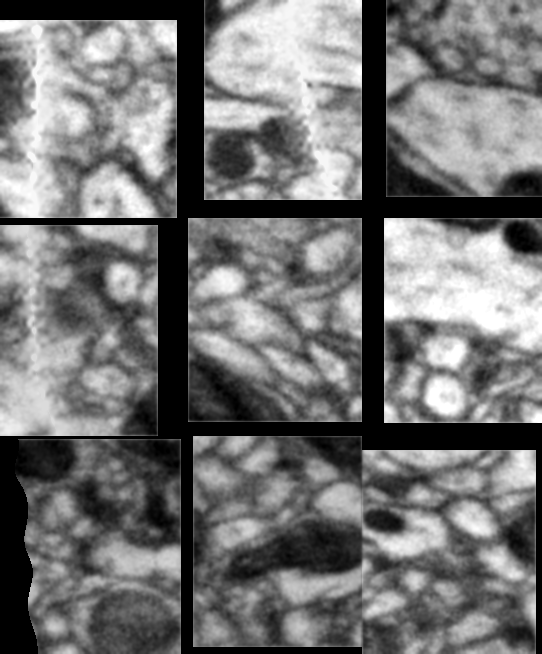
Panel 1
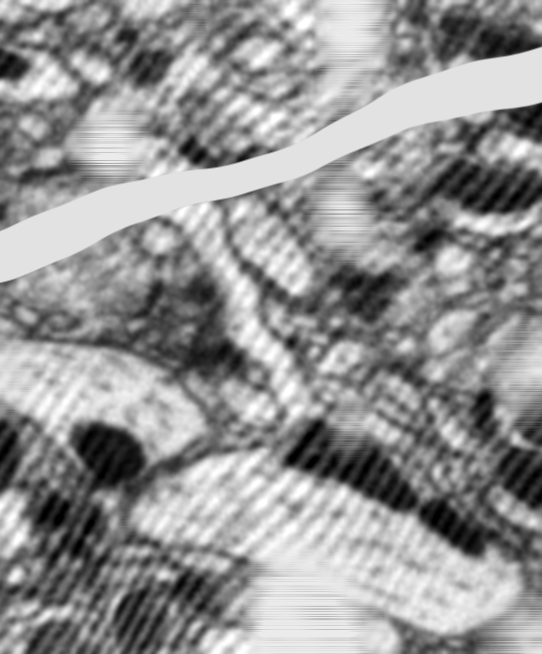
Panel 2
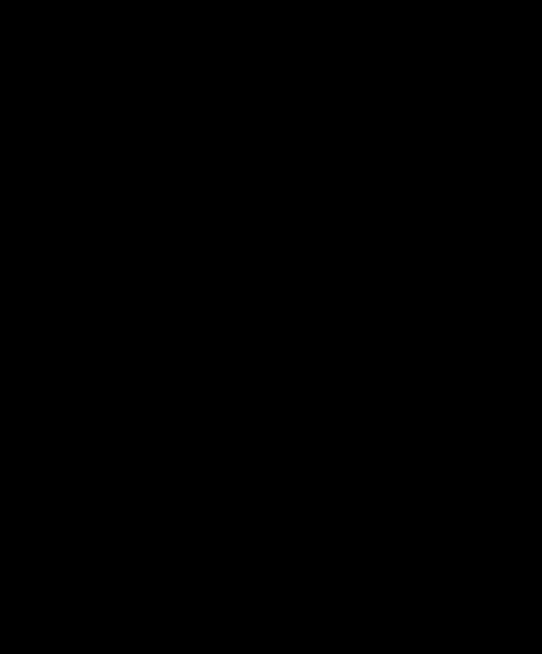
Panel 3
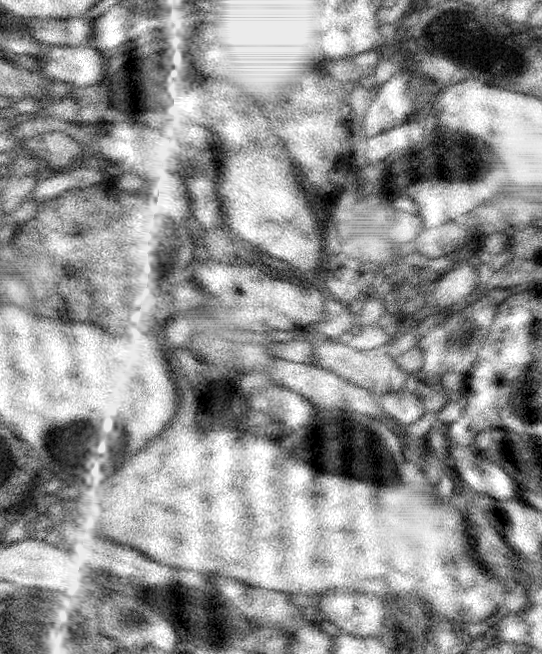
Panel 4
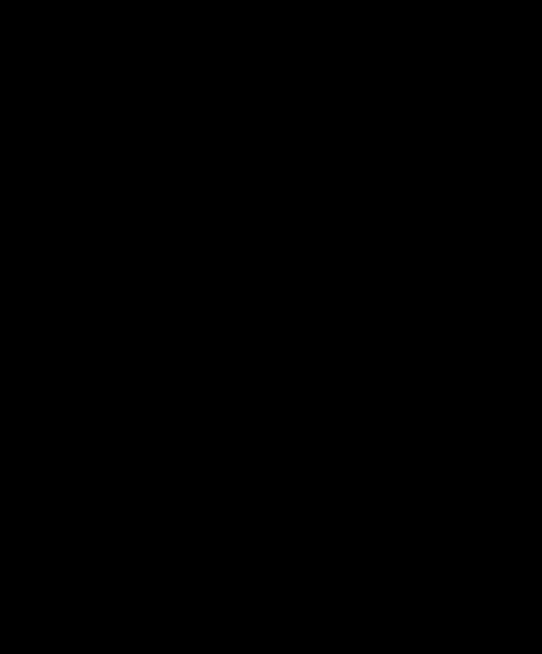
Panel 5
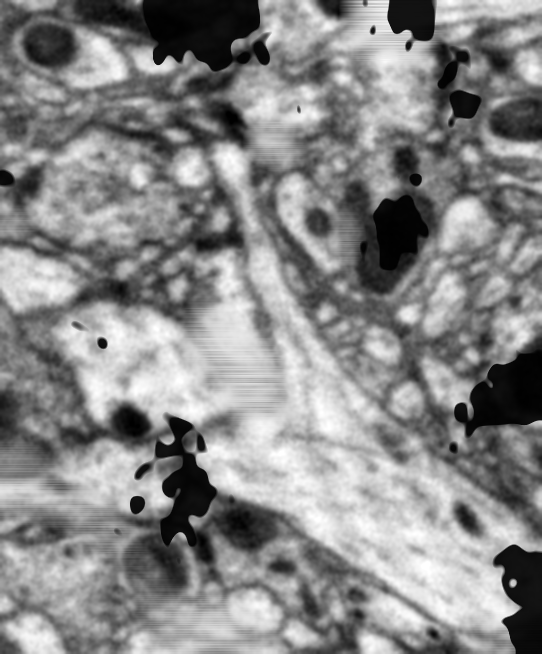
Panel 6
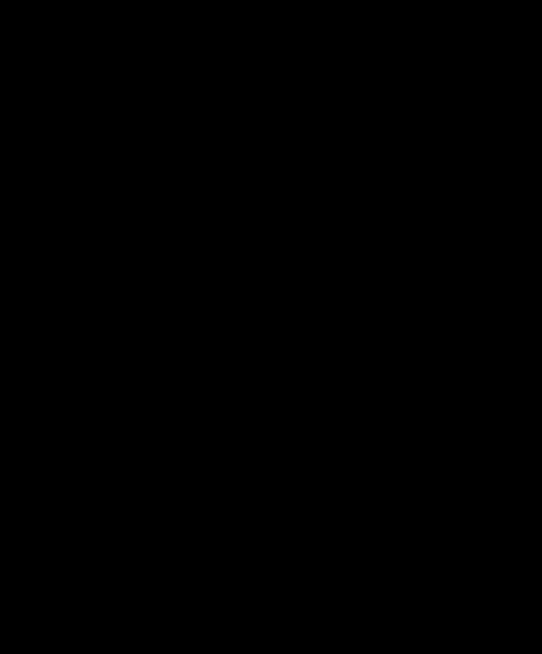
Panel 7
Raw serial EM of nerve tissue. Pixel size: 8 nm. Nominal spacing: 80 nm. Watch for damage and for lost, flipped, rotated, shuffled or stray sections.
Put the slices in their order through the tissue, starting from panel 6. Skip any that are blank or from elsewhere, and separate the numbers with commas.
6, 2, 1, 4

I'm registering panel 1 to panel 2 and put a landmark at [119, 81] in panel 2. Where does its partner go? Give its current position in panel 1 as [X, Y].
[520, 545]

